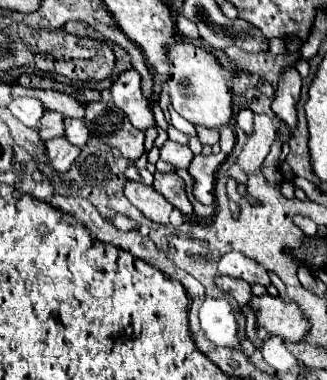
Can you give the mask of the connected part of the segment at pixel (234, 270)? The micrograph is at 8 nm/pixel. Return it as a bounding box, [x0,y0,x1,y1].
[219,251,271,285]

